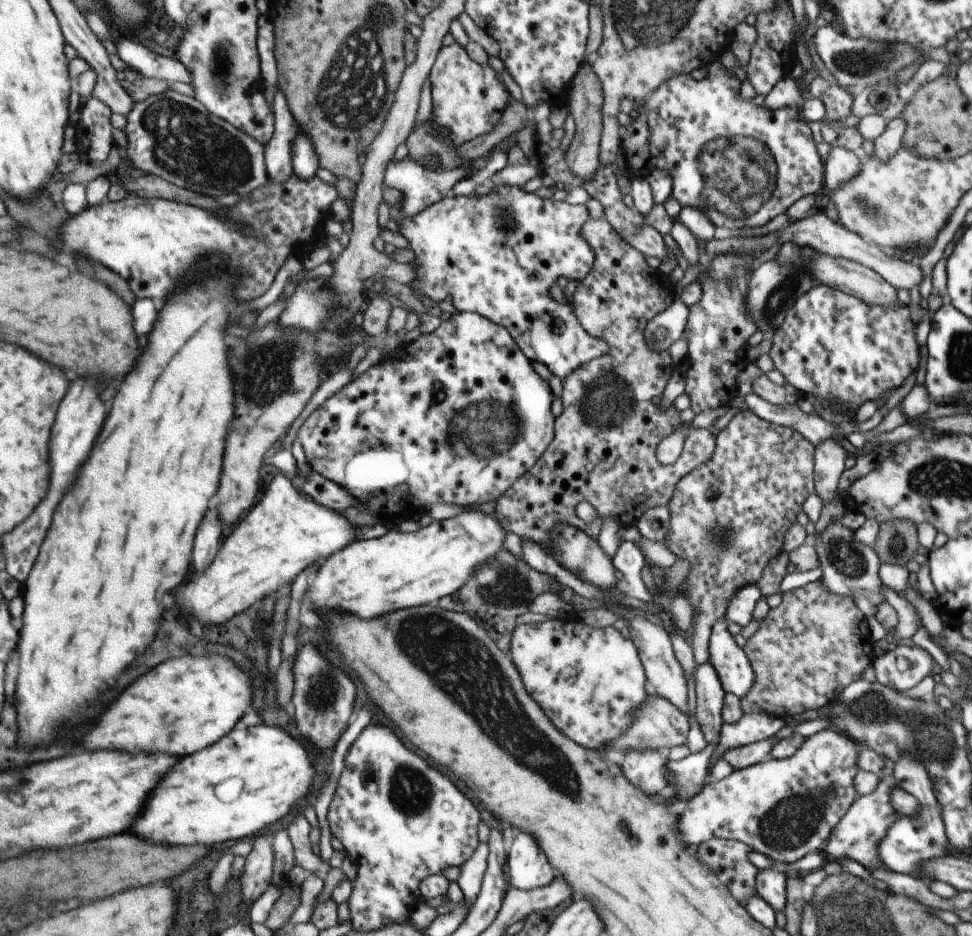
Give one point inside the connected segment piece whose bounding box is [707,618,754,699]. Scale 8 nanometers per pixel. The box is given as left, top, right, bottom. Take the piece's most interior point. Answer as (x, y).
(734, 673)

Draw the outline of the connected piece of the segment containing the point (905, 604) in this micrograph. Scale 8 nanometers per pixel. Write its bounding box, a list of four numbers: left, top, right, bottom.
[882,584,923,643]

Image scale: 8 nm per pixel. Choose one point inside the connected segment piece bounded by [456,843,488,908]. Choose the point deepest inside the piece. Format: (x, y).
(471, 871)

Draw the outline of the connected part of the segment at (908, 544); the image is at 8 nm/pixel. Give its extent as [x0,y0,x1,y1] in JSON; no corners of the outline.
[872,519,921,566]

